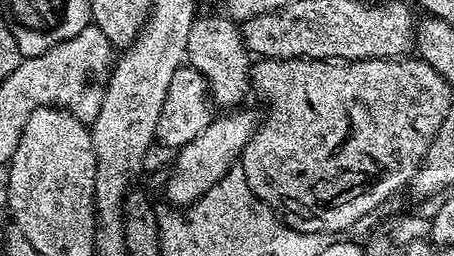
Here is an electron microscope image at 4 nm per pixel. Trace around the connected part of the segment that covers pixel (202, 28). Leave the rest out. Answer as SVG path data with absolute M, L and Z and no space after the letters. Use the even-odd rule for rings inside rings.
M195 16L192 23L192 31L188 31L186 65L189 68L200 71L200 75L204 75L206 85L210 88L211 102L219 110L237 110L245 102L242 100L245 99L246 92L249 94L252 89L252 82L250 80L252 54L246 48L241 28L229 16L202 16Z

